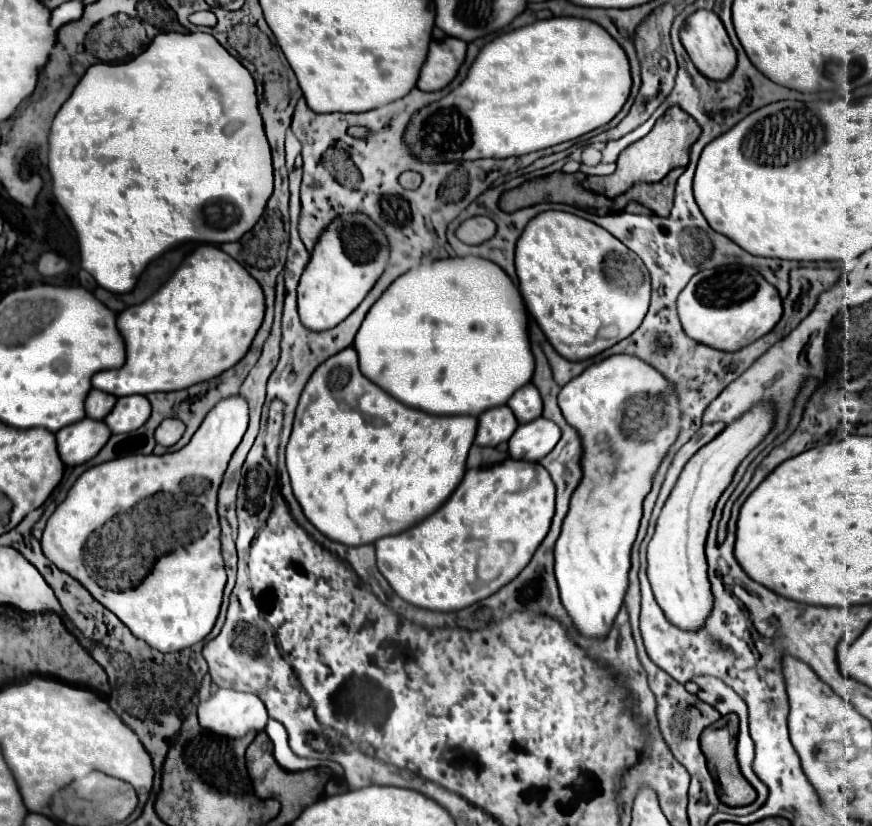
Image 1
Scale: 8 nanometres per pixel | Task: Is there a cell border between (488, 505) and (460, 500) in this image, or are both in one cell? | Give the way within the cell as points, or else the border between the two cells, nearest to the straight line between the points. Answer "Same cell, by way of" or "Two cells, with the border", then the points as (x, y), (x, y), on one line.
Same cell, by way of (488, 508), (464, 513)

